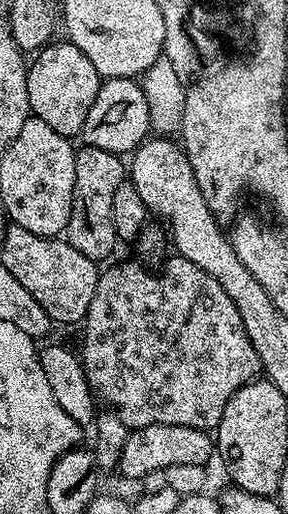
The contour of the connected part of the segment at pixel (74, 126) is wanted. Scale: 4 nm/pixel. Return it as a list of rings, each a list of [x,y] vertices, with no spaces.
[[[69,39],[55,40],[37,50],[33,57],[26,71],[31,114],[48,123],[52,131],[71,139],[77,138],[84,127],[84,119],[88,119],[88,111],[92,111],[92,103],[96,103],[103,78],[98,76],[96,67],[92,67],[88,55],[84,55],[84,51]]]

